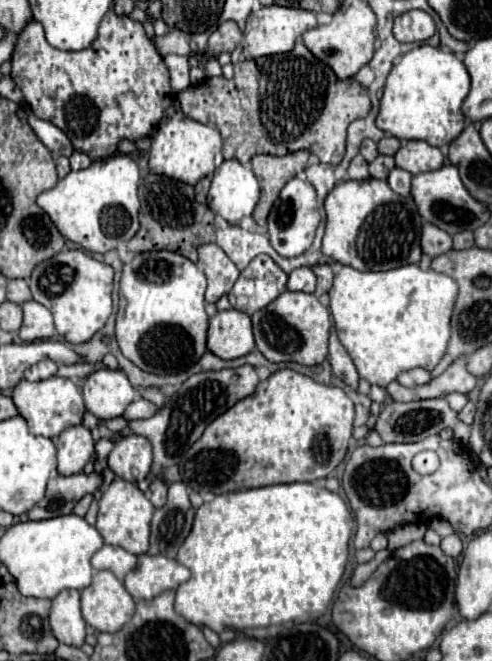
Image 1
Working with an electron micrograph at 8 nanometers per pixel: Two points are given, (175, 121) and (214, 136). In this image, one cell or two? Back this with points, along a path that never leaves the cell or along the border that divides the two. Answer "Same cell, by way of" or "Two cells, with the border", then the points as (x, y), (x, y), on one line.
Same cell, by way of (193, 129)

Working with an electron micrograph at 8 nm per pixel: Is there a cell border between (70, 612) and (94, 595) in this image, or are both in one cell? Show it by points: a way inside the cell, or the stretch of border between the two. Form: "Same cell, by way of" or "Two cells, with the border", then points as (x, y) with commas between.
Two cells, with the border (80, 601), (81, 612), (83, 618), (85, 619), (85, 622), (88, 624), (88, 628)

